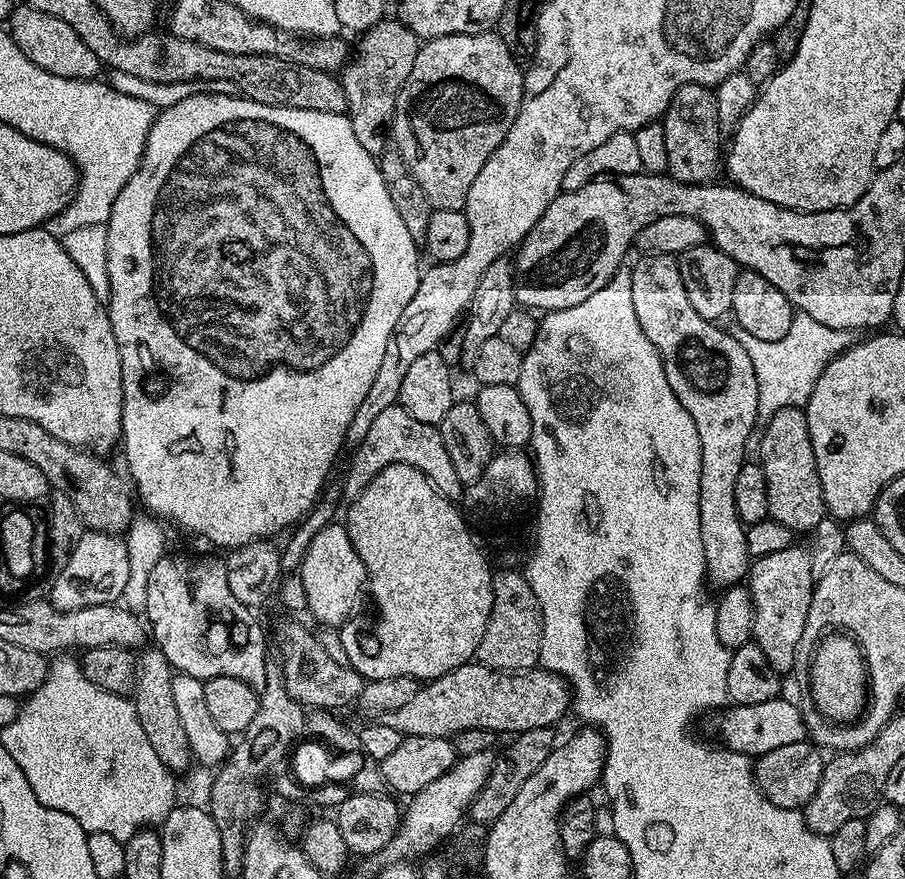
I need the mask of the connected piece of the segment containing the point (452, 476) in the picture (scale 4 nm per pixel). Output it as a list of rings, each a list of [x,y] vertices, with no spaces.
[[[399,403],[382,410],[382,414],[374,418],[374,423],[371,424],[366,438],[362,438],[362,442],[351,455],[352,461],[348,464],[348,473],[344,478],[342,477],[343,495],[349,501],[356,500],[358,494],[362,494],[362,490],[366,490],[370,482],[374,482],[376,475],[386,470],[386,466],[395,464],[405,464],[422,470],[422,474],[428,476],[432,485],[447,500],[456,502],[459,501],[459,496],[461,499],[465,495],[466,486],[460,481],[453,463],[450,462],[450,454],[446,451],[446,442],[442,442],[439,427],[435,424],[418,422],[418,418],[406,414],[406,410],[401,408]]]

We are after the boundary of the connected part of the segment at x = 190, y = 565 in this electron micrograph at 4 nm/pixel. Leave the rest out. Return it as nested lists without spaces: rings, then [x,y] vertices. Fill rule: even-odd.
[[[165,554],[151,571],[146,592],[144,611],[155,645],[166,654],[173,669],[190,674],[199,680],[212,680],[215,677],[238,678],[257,692],[266,684],[266,634],[258,622],[253,609],[246,607],[234,596],[229,584],[227,563],[216,558],[184,558]]]

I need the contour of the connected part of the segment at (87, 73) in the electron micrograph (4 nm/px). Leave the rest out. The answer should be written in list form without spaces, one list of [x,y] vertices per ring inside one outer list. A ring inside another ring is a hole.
[[[21,3],[13,7],[12,15],[6,21],[6,31],[12,41],[42,70],[50,74],[58,74],[58,78],[74,78],[75,80],[95,80],[101,75],[102,65],[98,54],[78,38],[71,26],[66,26],[62,18],[54,18],[54,14],[46,14],[42,10],[34,10]]]

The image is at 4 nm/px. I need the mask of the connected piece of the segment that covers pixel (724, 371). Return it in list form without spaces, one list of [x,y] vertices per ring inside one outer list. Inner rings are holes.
[[[644,254],[639,258],[641,260],[636,265],[631,265],[630,268],[632,274],[630,290],[634,297],[634,315],[638,318],[638,326],[642,326],[642,334],[646,334],[646,338],[650,338],[650,342],[654,342],[654,346],[662,358],[662,366],[666,370],[666,382],[670,382],[670,390],[674,390],[678,402],[682,402],[682,406],[686,406],[686,414],[690,414],[690,418],[694,418],[694,426],[698,430],[698,446],[702,446],[702,470],[700,471],[700,489],[698,490],[698,522],[702,530],[702,554],[706,558],[706,580],[711,587],[713,584],[716,590],[723,590],[741,583],[747,577],[748,569],[751,568],[754,559],[750,550],[746,550],[746,534],[744,533],[746,525],[740,520],[738,506],[734,506],[734,482],[738,478],[738,470],[742,470],[742,466],[746,463],[744,451],[747,450],[748,439],[751,438],[752,431],[756,428],[756,420],[761,419],[758,410],[758,378],[754,374],[754,362],[750,362],[750,354],[746,354],[746,350],[733,338],[727,327],[725,329],[720,328],[724,326],[702,318],[702,314],[698,314],[698,310],[694,310],[694,305],[690,303],[690,298],[686,295],[686,286],[682,286],[680,261],[676,256]]]

